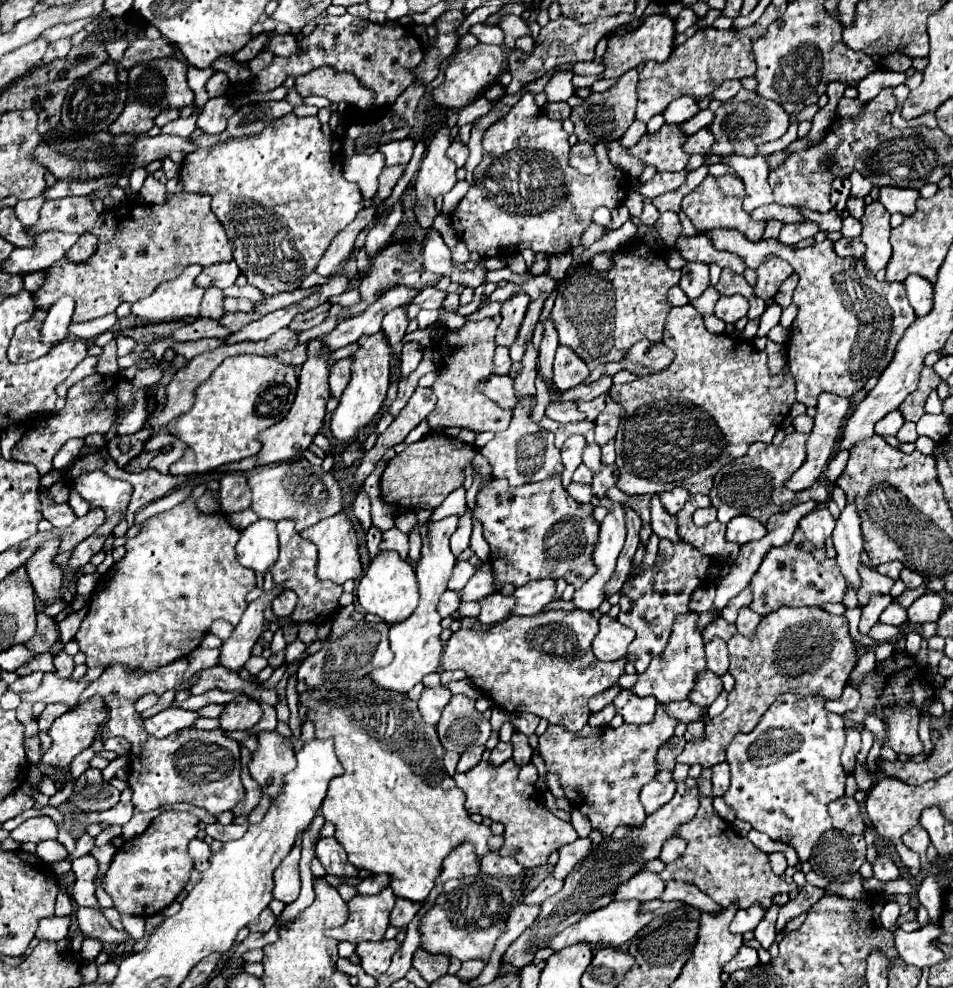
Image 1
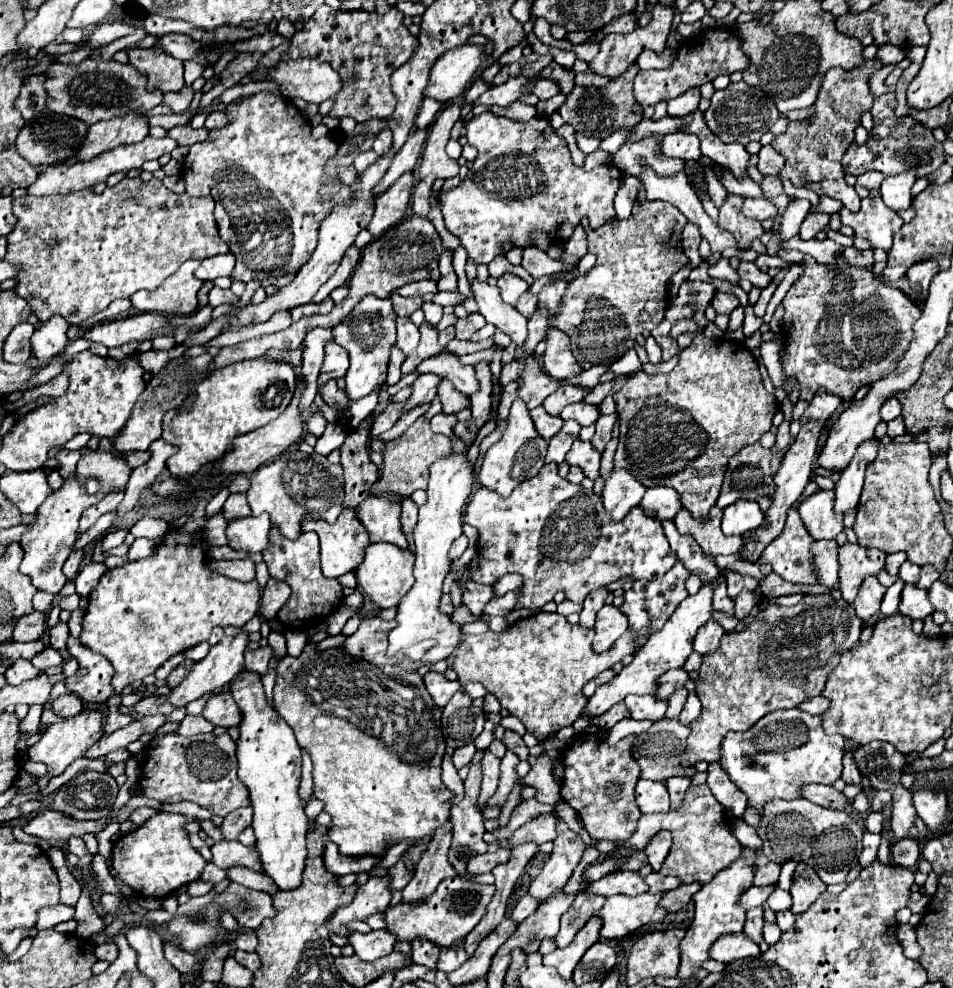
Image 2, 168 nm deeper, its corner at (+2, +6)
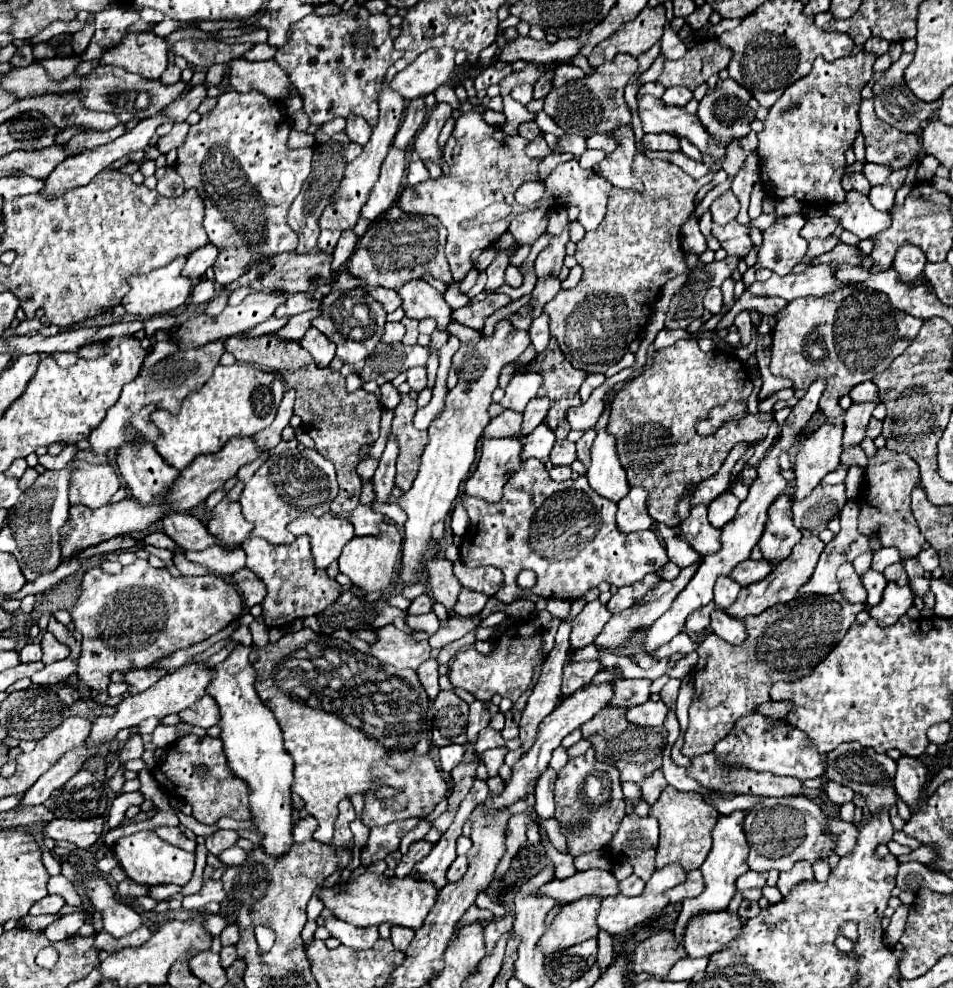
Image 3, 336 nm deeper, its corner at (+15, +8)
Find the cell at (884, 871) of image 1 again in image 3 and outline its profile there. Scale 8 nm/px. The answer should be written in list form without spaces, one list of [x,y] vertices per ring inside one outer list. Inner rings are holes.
[[[829,819],[829,827],[831,831],[835,831],[839,835],[839,847],[837,847],[837,855],[845,857],[849,851],[855,849],[855,843],[857,843],[857,827],[853,823],[845,823],[845,821],[835,821],[835,819]]]

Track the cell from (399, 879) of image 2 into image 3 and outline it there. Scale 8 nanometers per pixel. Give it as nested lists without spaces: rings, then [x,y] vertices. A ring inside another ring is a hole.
[[[415,841],[415,843],[409,847],[409,851],[401,857],[399,865],[395,867],[395,875],[397,875],[397,877],[405,877],[405,875],[409,875],[411,869],[413,869],[423,857],[427,857],[431,849],[433,849],[433,843],[427,843],[427,841]]]

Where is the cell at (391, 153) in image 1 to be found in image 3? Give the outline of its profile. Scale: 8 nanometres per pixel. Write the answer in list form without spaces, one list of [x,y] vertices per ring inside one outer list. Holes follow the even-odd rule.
[[[347,117],[347,127],[345,127],[345,133],[349,135],[351,141],[359,143],[359,145],[365,145],[371,137],[371,125],[363,119],[363,117]]]

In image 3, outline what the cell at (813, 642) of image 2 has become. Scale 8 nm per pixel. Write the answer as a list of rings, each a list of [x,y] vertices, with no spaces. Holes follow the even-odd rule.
[[[811,593],[809,597],[797,597],[789,603],[773,605],[765,609],[759,615],[749,615],[745,617],[745,627],[747,627],[747,641],[741,645],[729,645],[715,633],[709,635],[703,643],[699,643],[697,653],[699,661],[693,669],[693,697],[691,697],[691,707],[689,707],[689,729],[685,733],[685,745],[681,753],[689,759],[699,757],[703,753],[713,751],[715,743],[723,739],[731,727],[735,725],[737,719],[755,713],[755,709],[761,703],[771,701],[769,689],[773,687],[775,681],[797,681],[805,675],[809,675],[819,661],[823,661],[829,651],[843,639],[843,635],[849,631],[849,627],[855,621],[855,615],[863,611],[863,605],[851,605],[847,603],[841,593],[835,595],[815,595]]]

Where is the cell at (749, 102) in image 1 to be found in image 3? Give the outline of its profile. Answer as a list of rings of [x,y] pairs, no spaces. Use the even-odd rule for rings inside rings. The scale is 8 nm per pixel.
[[[725,79],[725,81],[719,81],[713,89],[709,89],[707,95],[699,101],[697,117],[701,119],[709,135],[719,143],[719,147],[727,147],[731,141],[751,133],[751,123],[755,119],[757,109],[759,109],[759,103],[747,89],[743,89],[733,79]]]

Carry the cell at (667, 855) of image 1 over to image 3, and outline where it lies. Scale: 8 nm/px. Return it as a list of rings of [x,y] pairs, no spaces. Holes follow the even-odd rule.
[[[627,815],[619,831],[607,845],[607,851],[617,863],[631,863],[633,873],[643,881],[649,881],[655,871],[655,849],[659,839],[659,825],[655,817]]]

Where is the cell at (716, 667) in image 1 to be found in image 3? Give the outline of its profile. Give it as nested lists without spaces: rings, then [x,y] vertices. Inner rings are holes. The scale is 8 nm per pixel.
[[[711,601],[707,607],[703,607],[703,609],[695,611],[695,613],[691,613],[691,615],[687,617],[685,627],[687,627],[689,631],[693,631],[693,633],[699,633],[699,631],[707,629],[707,627],[709,627],[709,615],[711,615],[711,611],[713,611],[715,607],[717,607],[717,605]]]

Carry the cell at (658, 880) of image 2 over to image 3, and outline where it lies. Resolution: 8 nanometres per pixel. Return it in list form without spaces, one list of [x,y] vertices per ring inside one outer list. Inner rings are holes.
[[[629,875],[625,881],[619,883],[619,889],[623,895],[641,895],[645,883],[637,875]]]

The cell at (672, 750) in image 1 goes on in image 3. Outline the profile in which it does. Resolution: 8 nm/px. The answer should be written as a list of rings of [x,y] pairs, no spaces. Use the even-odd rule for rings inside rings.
[[[607,705],[597,713],[597,717],[589,719],[585,725],[581,725],[583,739],[589,739],[595,747],[595,755],[599,761],[615,765],[621,771],[621,781],[633,781],[641,783],[649,773],[661,769],[663,751],[667,747],[667,729],[661,727],[639,727],[625,719],[625,709],[613,709],[613,705]]]

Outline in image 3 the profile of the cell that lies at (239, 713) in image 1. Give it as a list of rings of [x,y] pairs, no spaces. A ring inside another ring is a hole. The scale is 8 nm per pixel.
[[[203,695],[189,709],[181,711],[179,717],[181,717],[181,721],[185,721],[189,725],[197,725],[197,727],[209,729],[209,727],[219,723],[219,707],[217,707],[217,703],[213,701],[211,695]]]

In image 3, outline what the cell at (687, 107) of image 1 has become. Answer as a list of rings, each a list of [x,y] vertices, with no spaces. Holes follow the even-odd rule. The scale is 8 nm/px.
[[[669,87],[661,97],[665,105],[677,105],[677,107],[685,107],[691,99],[693,99],[693,93],[685,87]]]

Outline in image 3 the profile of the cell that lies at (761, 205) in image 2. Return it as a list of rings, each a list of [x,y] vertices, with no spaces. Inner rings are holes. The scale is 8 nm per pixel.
[[[727,191],[723,193],[721,197],[717,197],[713,203],[711,203],[711,215],[713,215],[713,221],[719,223],[719,225],[727,225],[729,221],[733,221],[737,217],[737,211],[739,211],[739,203],[737,203],[737,197]]]

